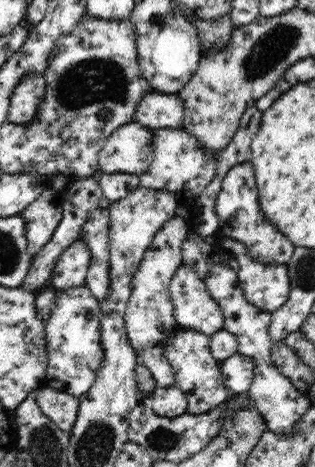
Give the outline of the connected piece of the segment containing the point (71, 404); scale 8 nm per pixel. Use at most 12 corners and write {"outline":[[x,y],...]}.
{"outline":[[41,386],[40,410],[65,433],[75,425],[78,397]]}

